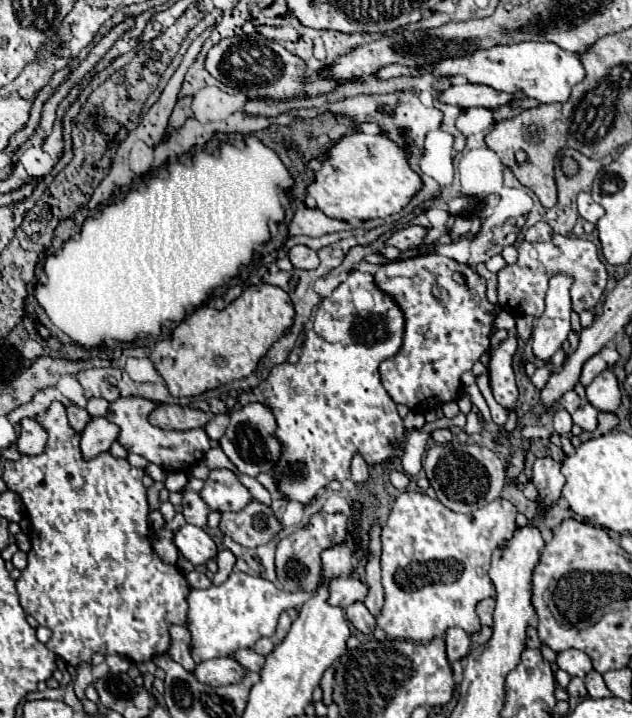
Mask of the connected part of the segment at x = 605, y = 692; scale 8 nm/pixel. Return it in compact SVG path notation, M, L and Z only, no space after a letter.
M589 671L587 677L585 677L585 685L587 685L587 691L591 697L609 697L611 691L607 689L601 673L597 671Z

